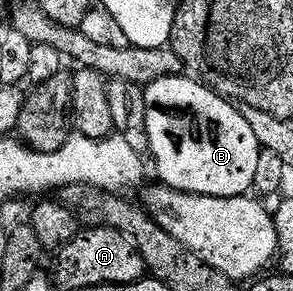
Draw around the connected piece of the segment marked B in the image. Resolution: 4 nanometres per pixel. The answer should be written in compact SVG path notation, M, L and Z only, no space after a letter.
M166 79L144 86L146 97L146 133L150 141L148 156L157 164L160 184L170 185L184 193L212 197L239 197L253 188L255 170L262 147L251 131L251 123L243 119L240 108L214 93L196 79Z

